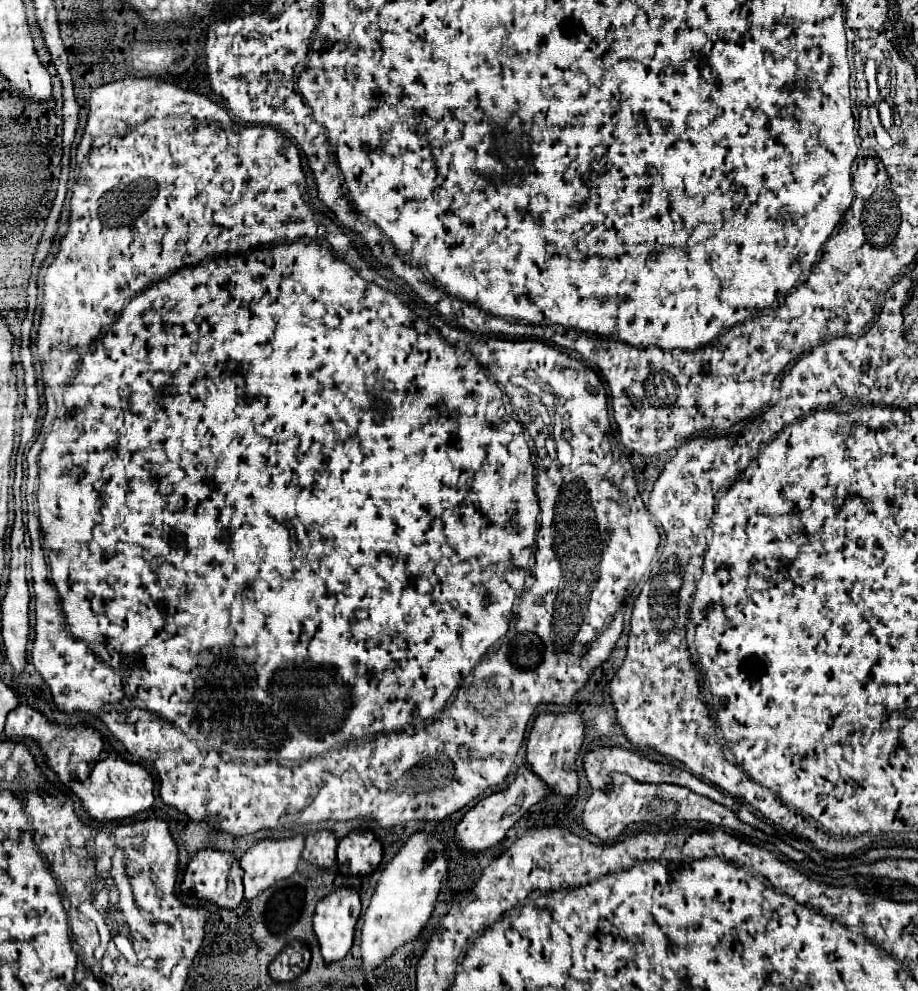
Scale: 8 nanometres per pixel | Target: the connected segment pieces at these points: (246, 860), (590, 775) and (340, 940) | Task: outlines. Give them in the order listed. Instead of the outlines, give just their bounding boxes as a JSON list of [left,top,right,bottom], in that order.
[[239,833,303,899],[585,747,733,807],[313,887,361,963]]

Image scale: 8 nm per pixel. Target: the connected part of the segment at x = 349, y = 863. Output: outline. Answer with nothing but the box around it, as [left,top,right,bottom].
[337,829,381,875]

